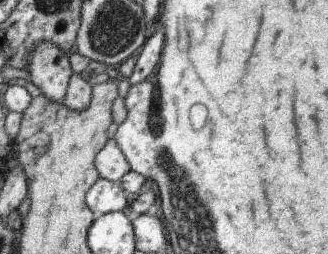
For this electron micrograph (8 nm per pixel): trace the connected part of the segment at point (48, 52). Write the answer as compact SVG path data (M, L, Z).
M48 42L38 44L26 56L30 83L35 85L43 98L53 104L63 104L69 79L72 77L67 55Z

